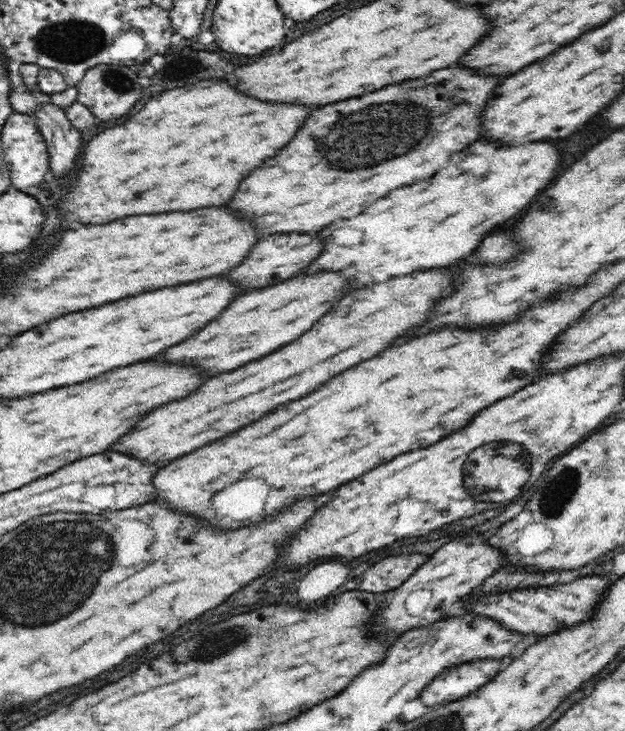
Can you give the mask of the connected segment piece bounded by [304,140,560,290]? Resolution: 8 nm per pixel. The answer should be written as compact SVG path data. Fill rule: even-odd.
M478 140L472 146L464 148L460 154L454 154L450 158L448 168L434 174L430 180L414 182L412 186L402 186L400 190L392 190L392 194L386 194L384 198L376 200L372 206L368 206L360 216L356 218L344 218L332 222L320 232L320 238L326 240L328 248L312 266L308 266L304 272L318 272L318 270L330 270L330 272L342 272L348 274L352 288L364 288L378 282L386 282L394 276L404 276L410 272L416 272L420 268L440 268L458 262L460 258L474 252L476 242L480 242L486 234L490 234L494 228L510 218L522 214L522 210L554 180L554 172L560 166L560 150L552 142L528 142L522 146L504 146L500 142L488 142ZM472 156L482 156L488 162L486 172L472 170Z

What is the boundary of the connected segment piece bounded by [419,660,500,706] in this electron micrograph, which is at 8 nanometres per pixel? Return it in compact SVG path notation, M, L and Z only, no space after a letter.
M472 660L445 668L428 684L428 688L424 688L419 698L426 706L464 698L484 686L488 676L498 672L498 666L498 660Z

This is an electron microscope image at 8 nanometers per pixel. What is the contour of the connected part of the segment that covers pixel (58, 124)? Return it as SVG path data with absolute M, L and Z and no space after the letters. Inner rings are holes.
M44 102L32 115L36 117L38 130L47 145L49 166L54 176L68 176L68 172L76 166L76 156L82 146L80 131L72 126L65 109L53 102Z

